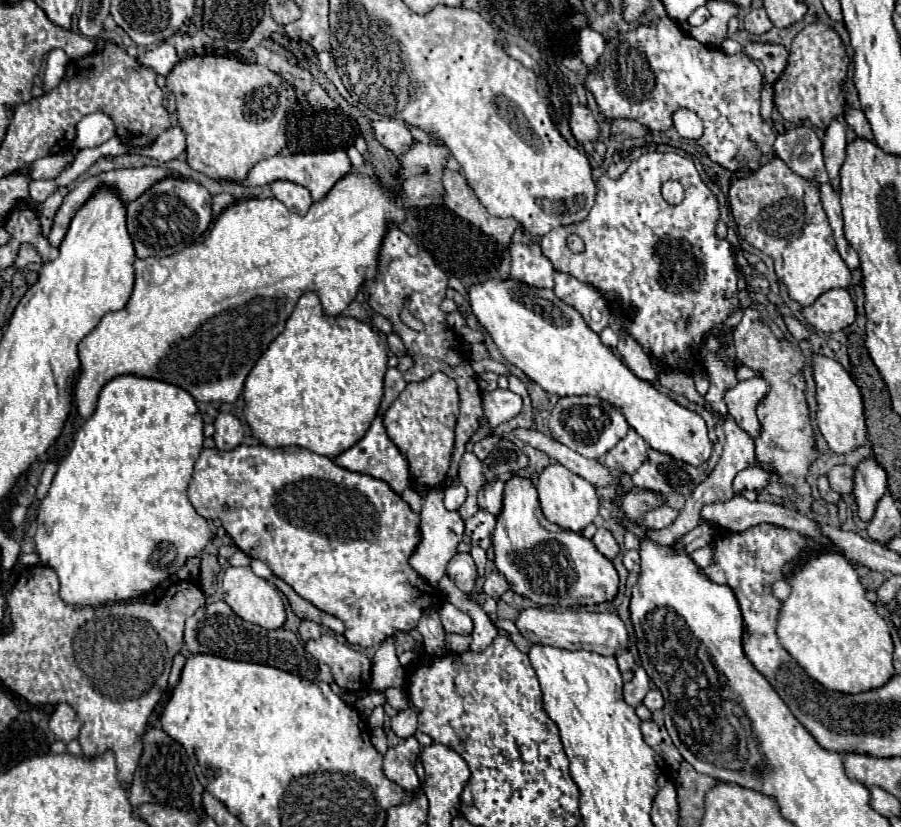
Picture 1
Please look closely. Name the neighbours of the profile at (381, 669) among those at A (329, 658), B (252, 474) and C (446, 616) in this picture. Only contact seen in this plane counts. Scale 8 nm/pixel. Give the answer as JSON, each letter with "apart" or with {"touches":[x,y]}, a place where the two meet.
{"A":{"touches":[371,671]},"B":{"touches":[385,639]},"C":"apart"}

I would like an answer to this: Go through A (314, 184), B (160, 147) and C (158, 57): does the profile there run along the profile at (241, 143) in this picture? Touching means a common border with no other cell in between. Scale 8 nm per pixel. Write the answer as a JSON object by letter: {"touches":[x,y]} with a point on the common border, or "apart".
{"A":{"touches":[251,168]},"B":{"touches":[185,137]},"C":{"touches":[172,69]}}

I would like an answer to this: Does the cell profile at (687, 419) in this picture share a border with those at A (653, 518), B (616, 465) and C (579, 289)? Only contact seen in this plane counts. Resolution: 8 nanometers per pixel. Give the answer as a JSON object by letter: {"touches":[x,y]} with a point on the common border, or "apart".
{"A":"apart","B":{"touches":[640,436]},"C":{"touches":[576,311]}}

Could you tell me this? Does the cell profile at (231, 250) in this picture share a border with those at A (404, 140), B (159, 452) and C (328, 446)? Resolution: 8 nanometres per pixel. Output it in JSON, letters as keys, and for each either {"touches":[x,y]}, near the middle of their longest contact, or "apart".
{"A":{"touches":[408,149]},"B":{"touches":[141,377]},"C":{"touches":[284,328]}}

